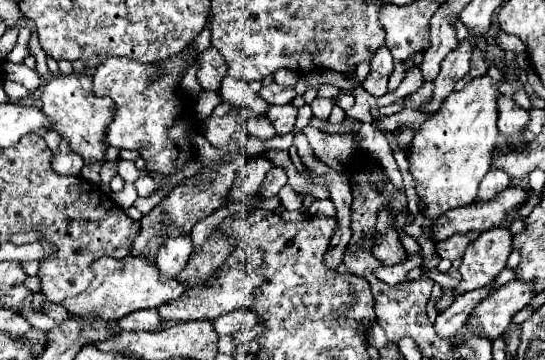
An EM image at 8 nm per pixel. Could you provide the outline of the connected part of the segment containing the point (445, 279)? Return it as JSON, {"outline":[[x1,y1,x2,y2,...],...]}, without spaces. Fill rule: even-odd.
{"outline":[[423,267,423,271,427,273,427,277,431,275,433,281,439,283,443,289,455,289,457,283,461,283,461,273,459,273,455,267,451,267,451,269,445,271,445,273,441,273,441,271,437,271,437,269,425,269,425,267]]}

